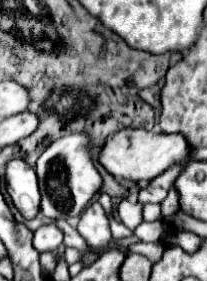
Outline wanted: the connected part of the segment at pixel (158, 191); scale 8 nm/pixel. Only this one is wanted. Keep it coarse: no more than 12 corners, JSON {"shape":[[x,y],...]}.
{"shape":[[180,164],[152,178],[138,192],[138,202],[160,204],[172,180],[180,174]]}

